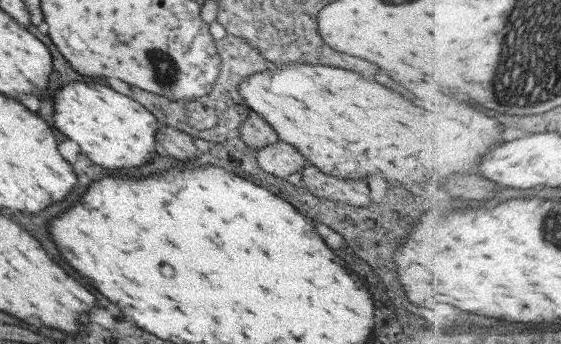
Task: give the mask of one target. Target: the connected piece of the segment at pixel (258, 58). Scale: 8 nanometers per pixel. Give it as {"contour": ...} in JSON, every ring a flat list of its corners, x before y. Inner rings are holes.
{"contour":[[228,34,222,39,217,39,216,47,219,56,222,58,222,70,217,76,211,96,217,99,217,110,220,114,220,119,227,122,225,126,229,126,229,130,235,130,235,128,240,127,240,124,248,117,251,111,239,92,240,82,248,76,257,74,267,68,275,68,276,64,268,61,259,52,259,48,255,48,249,41,235,35]]}

